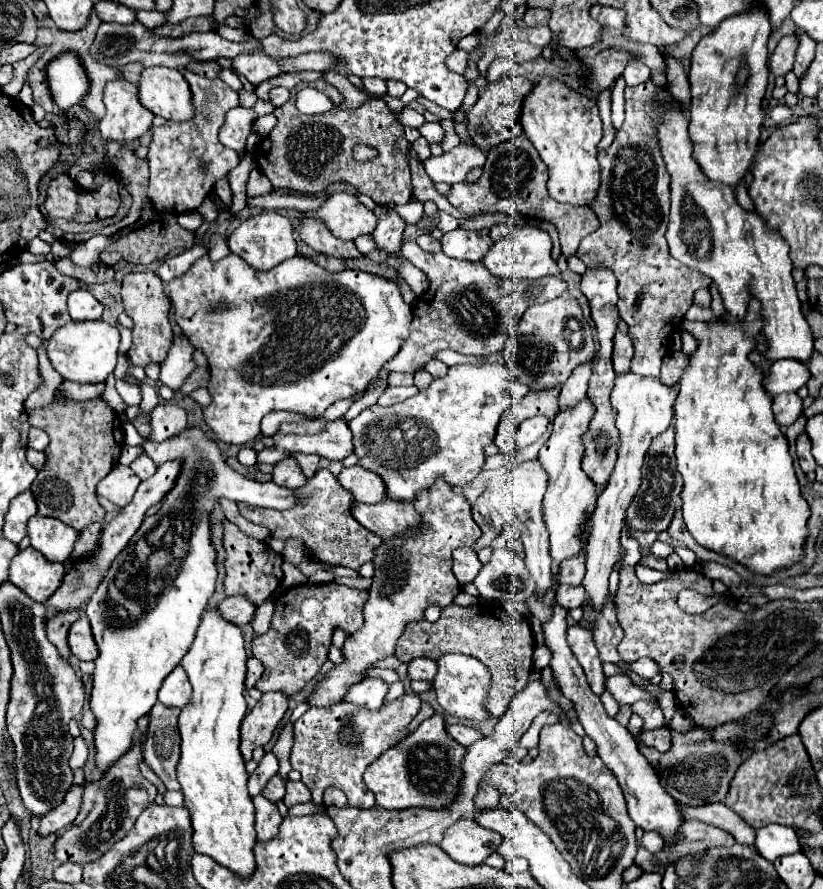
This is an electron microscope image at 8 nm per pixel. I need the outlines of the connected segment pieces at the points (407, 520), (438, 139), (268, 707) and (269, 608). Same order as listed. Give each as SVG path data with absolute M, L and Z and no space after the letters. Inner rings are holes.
M384 498L376 504L354 502L352 516L380 538L400 536L406 528L414 528L420 524L420 516L412 504L390 498Z
M426 122L422 128L420 128L420 134L428 140L428 142L432 142L432 144L442 144L442 140L444 140L444 130L442 130L442 126L438 124L438 122Z
M268 692L244 716L240 724L240 752L242 752L244 762L252 760L254 748L270 742L286 710L288 710L286 696L282 692Z
M268 598L264 604L260 604L256 608L256 616L252 620L252 628L256 632L256 636L262 636L264 632L268 632L270 624L272 624L272 616L274 616L274 604L272 600Z

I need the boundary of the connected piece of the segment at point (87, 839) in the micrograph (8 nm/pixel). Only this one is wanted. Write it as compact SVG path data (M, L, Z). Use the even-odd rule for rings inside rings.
M136 744L136 746L132 746L128 750L128 756L122 756L116 764L112 764L112 768L108 768L108 772L100 780L84 782L84 804L82 804L82 810L80 810L78 818L74 820L74 824L56 840L56 846L54 846L56 862L60 862L60 864L66 864L66 862L88 864L88 862L100 858L104 852L108 852L108 848L112 848L112 844L116 844L116 840L122 840L132 830L136 818L156 798L156 788L138 770L140 760L142 760L142 746Z

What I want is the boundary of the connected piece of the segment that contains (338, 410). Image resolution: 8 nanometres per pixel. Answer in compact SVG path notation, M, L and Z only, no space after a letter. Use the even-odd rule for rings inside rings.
M356 394L356 396L352 396L352 398L346 398L346 400L342 400L342 402L332 404L332 406L324 412L322 418L326 418L326 420L336 420L336 418L340 418L340 416L350 408L350 404L352 404L354 400L358 400L360 396L362 396L362 394Z

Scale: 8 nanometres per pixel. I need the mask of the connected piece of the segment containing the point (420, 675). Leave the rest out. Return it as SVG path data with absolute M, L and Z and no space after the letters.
M418 658L408 664L408 678L410 680L424 680L424 682L434 682L436 676L436 662L428 658Z

